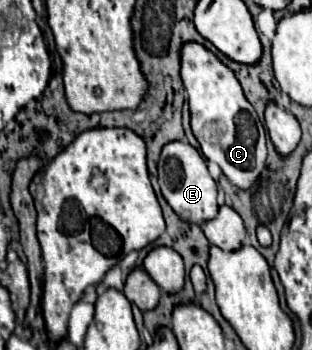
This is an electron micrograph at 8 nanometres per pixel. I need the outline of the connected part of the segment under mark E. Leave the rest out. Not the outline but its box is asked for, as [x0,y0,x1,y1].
[158,142,218,224]

